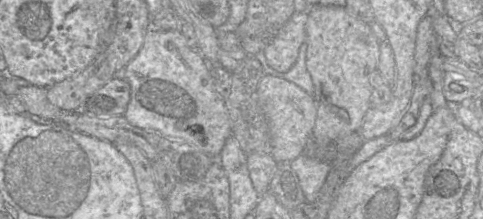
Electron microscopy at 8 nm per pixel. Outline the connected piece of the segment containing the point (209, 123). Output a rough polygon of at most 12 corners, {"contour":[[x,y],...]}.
{"contour":[[147,31],[116,78],[134,126],[219,157],[231,137],[208,63]]}

